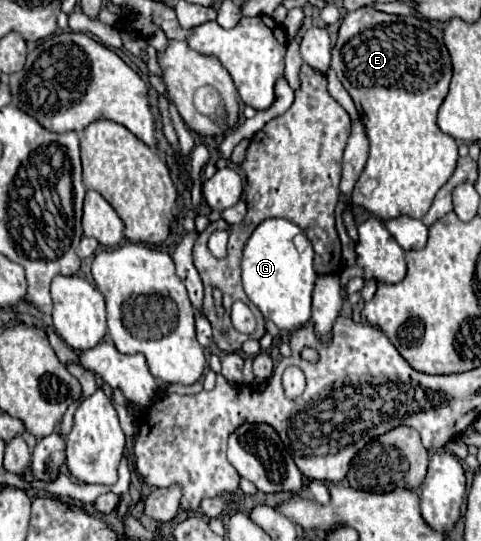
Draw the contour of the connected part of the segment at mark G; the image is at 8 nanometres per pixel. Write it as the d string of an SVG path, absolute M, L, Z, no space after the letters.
M288 219L262 221L244 247L244 291L262 315L274 321L280 329L296 329L310 321L310 299L316 279L313 260L314 250L305 232Z

